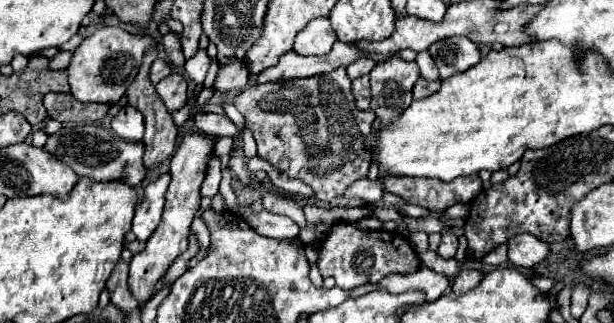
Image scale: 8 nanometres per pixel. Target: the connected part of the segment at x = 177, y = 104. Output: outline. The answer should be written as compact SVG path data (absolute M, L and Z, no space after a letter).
M169 74L155 86L155 90L169 112L175 112L187 104L187 80L181 74Z

